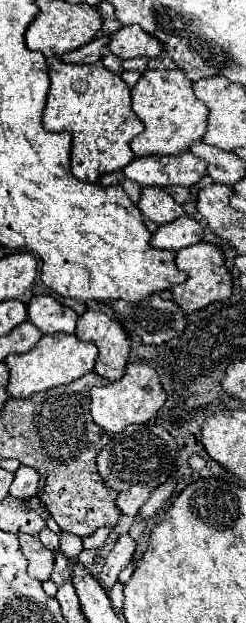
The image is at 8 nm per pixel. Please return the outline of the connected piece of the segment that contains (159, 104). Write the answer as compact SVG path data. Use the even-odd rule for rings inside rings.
M145 70L139 82L131 90L133 112L145 124L143 134L131 140L135 156L151 154L181 154L193 142L201 140L207 130L207 106L193 94L193 84L185 78L185 72L175 70Z

